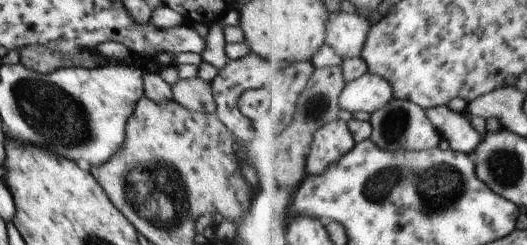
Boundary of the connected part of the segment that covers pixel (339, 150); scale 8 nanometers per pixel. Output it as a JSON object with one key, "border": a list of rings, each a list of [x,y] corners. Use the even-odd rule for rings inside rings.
{"border":[[[338,119],[324,125],[316,134],[312,144],[307,168],[312,175],[324,174],[324,171],[337,163],[344,155],[354,150],[358,144],[351,125]]]}

